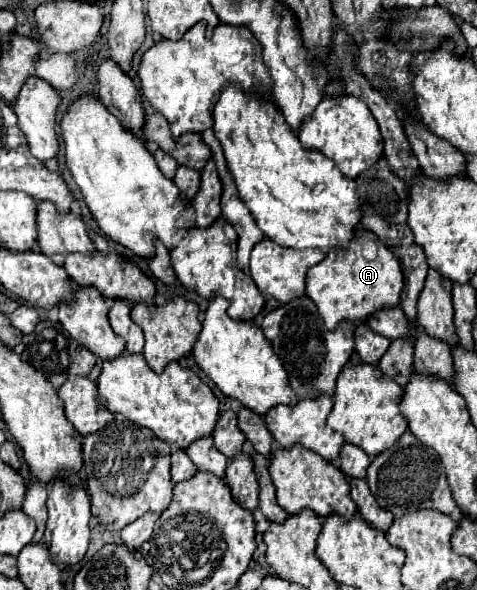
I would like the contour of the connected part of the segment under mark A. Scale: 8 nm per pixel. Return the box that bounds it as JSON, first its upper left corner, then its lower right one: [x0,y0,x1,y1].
[307,228,403,330]

